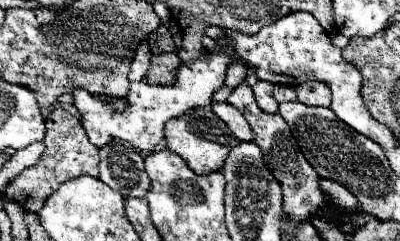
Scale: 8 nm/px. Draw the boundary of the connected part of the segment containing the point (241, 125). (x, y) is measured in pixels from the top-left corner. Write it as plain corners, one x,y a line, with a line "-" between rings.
214,103
212,111
230,127
230,131
234,133
234,137
238,141
252,141
254,139
252,127
244,119
244,115
240,111
236,111
230,103

